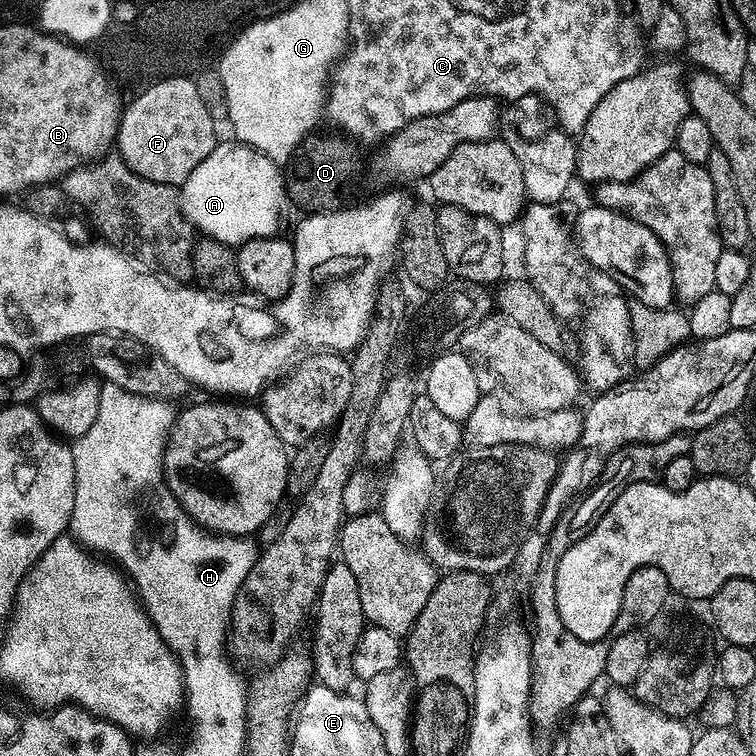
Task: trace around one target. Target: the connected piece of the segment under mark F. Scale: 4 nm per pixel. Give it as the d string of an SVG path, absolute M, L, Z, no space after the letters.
M176 74L152 84L119 117L118 154L147 180L181 186L212 150L218 135L212 112L195 79Z

